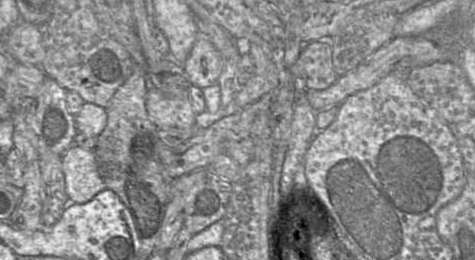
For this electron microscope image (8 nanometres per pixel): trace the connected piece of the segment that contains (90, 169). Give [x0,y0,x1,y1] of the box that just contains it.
[62,145,106,204]

